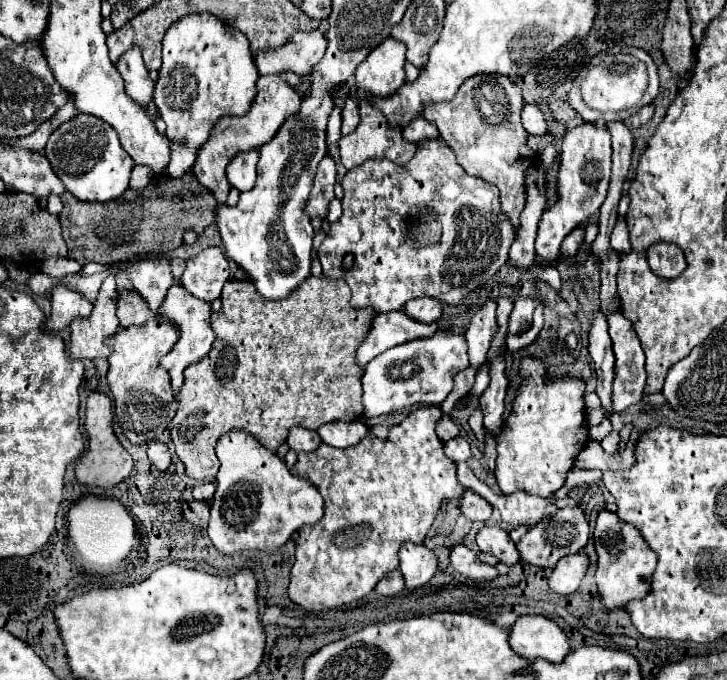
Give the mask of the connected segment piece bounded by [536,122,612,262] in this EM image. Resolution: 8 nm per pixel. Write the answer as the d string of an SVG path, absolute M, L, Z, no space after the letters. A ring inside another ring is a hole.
M580 124L570 128L564 134L562 156L560 156L560 170L558 170L558 192L560 202L548 210L544 210L542 220L538 224L536 236L536 262L554 260L560 254L562 240L580 224L586 222L598 208L602 206L608 184L610 184L610 168L612 168L612 146L610 134L606 128L598 128L594 124Z

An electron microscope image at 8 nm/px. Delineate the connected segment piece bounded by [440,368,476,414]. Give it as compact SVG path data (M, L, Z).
M466 368L466 370L460 370L460 372L454 376L454 390L448 394L446 402L440 406L444 414L448 414L448 412L452 410L452 406L470 392L470 388L474 386L474 374L476 374L474 368Z

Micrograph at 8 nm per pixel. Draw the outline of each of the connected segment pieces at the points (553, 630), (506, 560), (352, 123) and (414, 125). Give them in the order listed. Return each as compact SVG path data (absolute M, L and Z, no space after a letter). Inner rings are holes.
M520 616L510 628L508 644L518 656L530 662L536 658L562 662L570 650L568 636L544 616Z
M484 526L476 534L476 544L482 552L490 552L498 558L498 562L506 566L514 566L520 562L518 550L514 542L510 540L508 532L502 530L500 526Z
M348 98L344 102L344 108L342 108L342 134L350 134L360 122L360 110L358 110L358 102Z
M422 116L414 118L414 120L402 130L402 134L404 134L404 140L414 142L414 144L418 144L420 140L436 140L436 138L438 138L436 126L430 124L428 120L424 120Z

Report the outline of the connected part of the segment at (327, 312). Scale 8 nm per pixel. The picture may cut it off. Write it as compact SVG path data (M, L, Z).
M312 276L284 300L264 300L252 282L230 280L222 290L222 308L212 312L210 318L210 326L216 334L212 350L200 362L184 370L184 386L176 394L178 410L172 420L170 436L186 474L194 480L214 478L220 466L214 448L218 438L230 430L252 434L264 448L276 452L294 426L318 430L328 422L352 422L360 418L362 370L356 366L354 352L364 340L372 318L372 308L356 310L350 306L350 288L344 278L332 280Z

